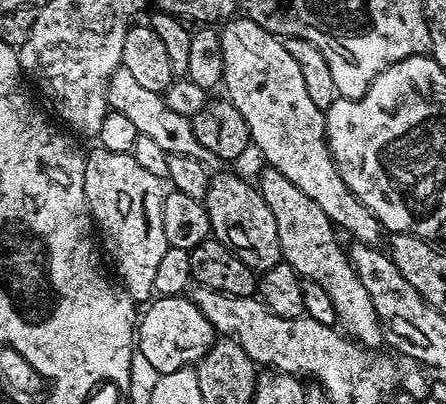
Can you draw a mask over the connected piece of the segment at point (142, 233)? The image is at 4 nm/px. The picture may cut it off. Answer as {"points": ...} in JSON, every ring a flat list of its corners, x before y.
{"points":[[100,145,94,147,93,152,86,154,83,177,89,214,99,232,104,254,107,259,109,254,113,262,115,275,117,270,120,286,134,301,148,300,154,294,153,282,159,261,163,253,171,249,167,233,163,233,162,180,147,173,130,152,115,153]]}

